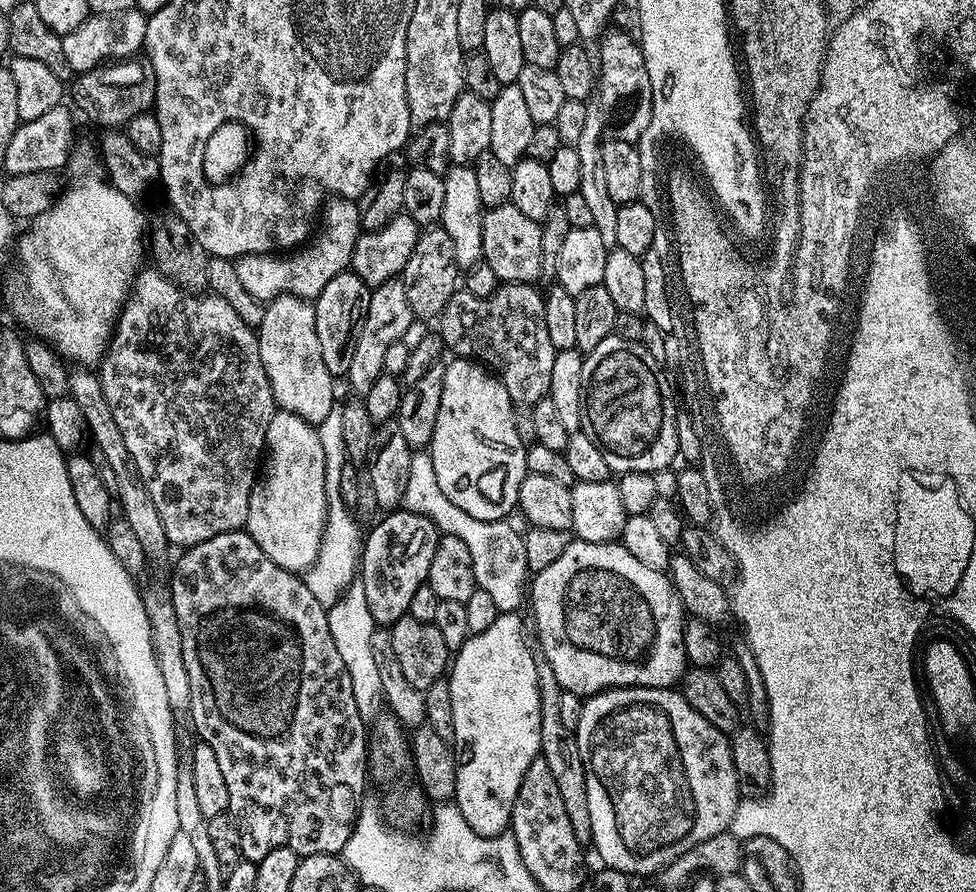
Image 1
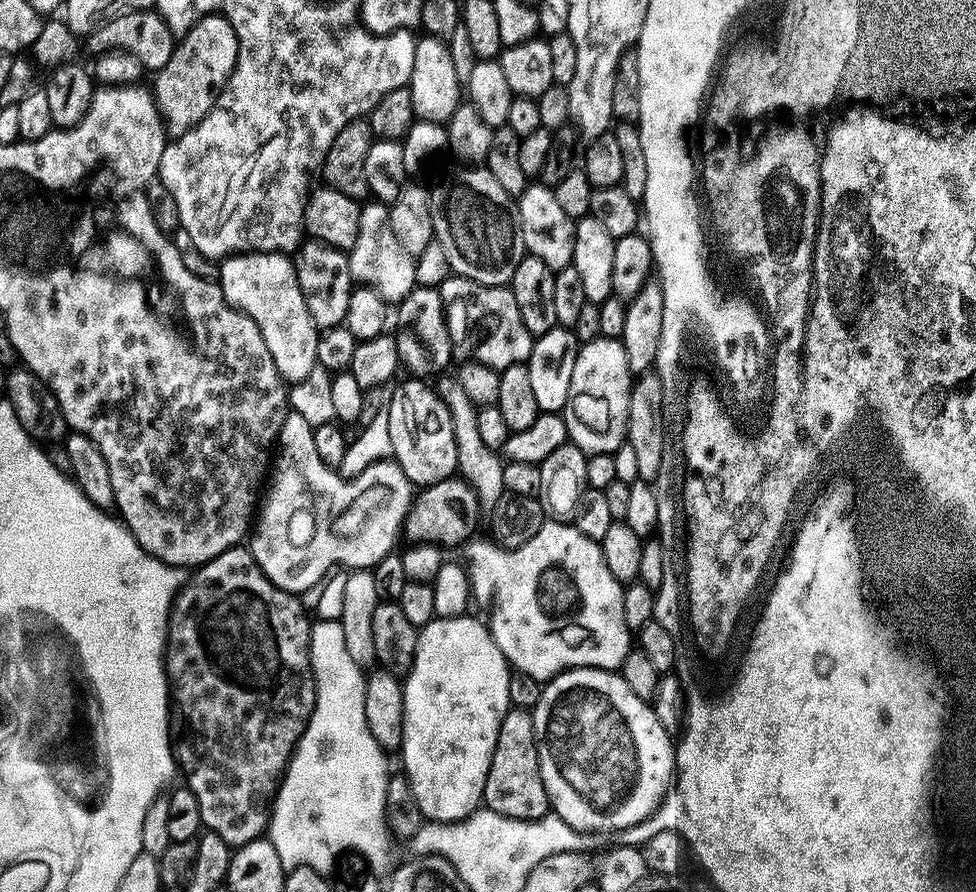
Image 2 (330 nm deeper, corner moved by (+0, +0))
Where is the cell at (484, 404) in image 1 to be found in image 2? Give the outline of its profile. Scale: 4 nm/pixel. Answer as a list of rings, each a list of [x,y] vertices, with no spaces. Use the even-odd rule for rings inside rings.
[[[408,378],[392,392],[392,401],[386,404],[390,414],[390,446],[394,463],[404,471],[413,486],[427,486],[449,479],[457,471],[458,450],[454,442],[454,422],[443,397],[431,383],[420,378]]]

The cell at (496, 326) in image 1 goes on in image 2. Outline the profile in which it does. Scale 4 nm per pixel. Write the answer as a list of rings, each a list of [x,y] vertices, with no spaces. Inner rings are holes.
[[[452,274],[442,281],[439,289],[444,303],[444,317],[450,330],[453,361],[473,360],[497,370],[528,363],[534,338],[522,322],[511,287],[483,284]]]

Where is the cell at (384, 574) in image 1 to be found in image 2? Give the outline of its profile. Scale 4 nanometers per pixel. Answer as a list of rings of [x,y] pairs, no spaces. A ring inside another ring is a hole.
[[[449,478],[442,482],[434,482],[433,484],[421,487],[415,493],[414,499],[408,509],[404,526],[402,529],[403,539],[408,539],[409,545],[414,544],[439,544],[441,546],[449,546],[448,544],[460,544],[473,539],[472,531],[476,528],[476,519],[482,515],[482,509],[474,490],[462,478]]]

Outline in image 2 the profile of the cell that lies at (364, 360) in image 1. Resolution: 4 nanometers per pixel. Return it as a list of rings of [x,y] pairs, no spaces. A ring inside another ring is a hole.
[[[368,202],[360,209],[358,218],[358,239],[348,252],[348,265],[353,281],[357,285],[374,289],[384,303],[389,306],[399,305],[401,300],[417,287],[416,262],[406,250],[402,250],[394,230],[390,230],[389,205]]]

